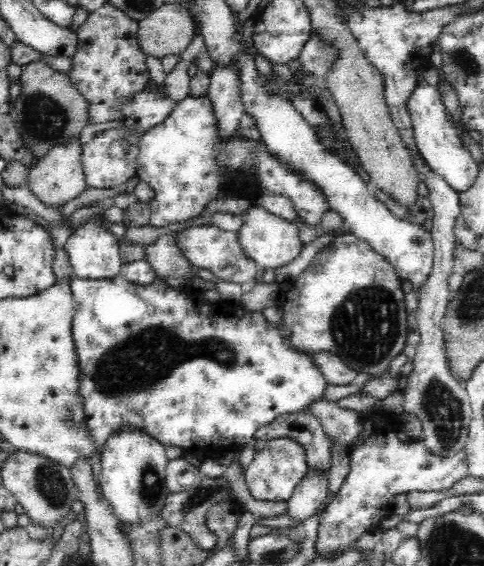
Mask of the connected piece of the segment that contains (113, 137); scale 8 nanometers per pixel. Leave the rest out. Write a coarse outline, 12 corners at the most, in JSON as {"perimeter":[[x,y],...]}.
{"perimeter":[[104,130],[83,145],[89,188],[137,176],[139,136]]}

